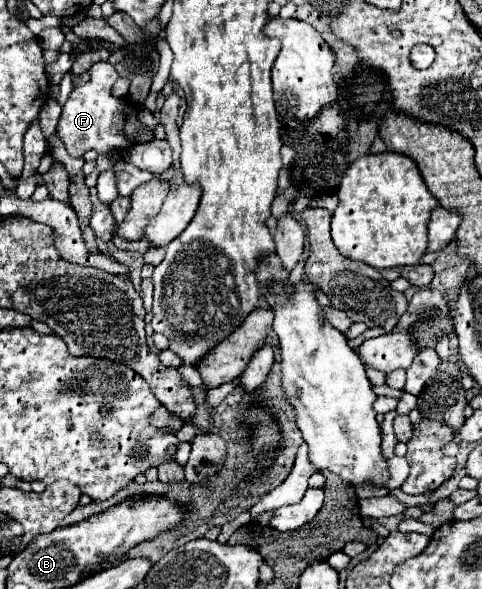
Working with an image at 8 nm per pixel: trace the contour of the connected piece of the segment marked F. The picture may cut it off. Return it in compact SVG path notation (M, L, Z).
M96 62L88 70L90 80L82 86L76 86L68 98L68 102L62 106L62 116L56 126L58 138L64 142L64 148L70 156L78 158L88 150L96 150L98 154L106 156L112 152L124 152L120 146L128 140L130 144L136 144L140 136L148 134L148 130L142 126L138 118L138 108L126 98L112 96L112 86L118 78L118 72L110 62Z

